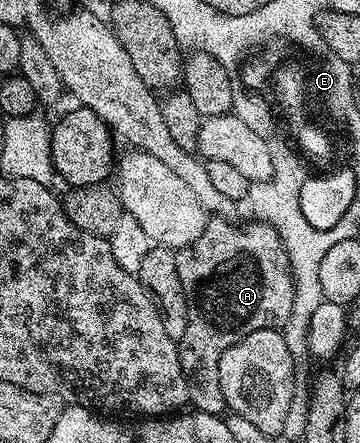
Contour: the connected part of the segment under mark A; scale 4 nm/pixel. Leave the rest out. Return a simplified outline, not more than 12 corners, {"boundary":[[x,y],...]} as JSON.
{"boundary":[[209,217],[176,251],[191,409],[223,415],[218,360],[290,319],[278,232]]}

